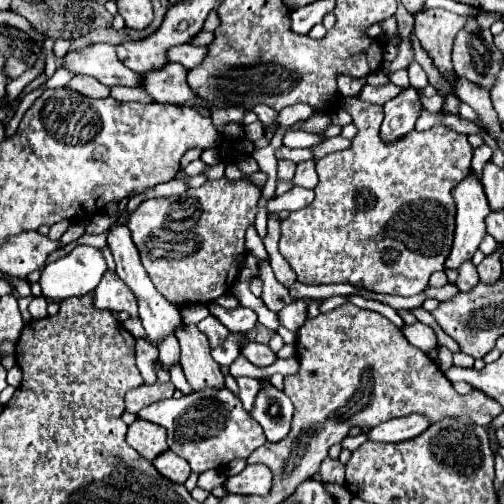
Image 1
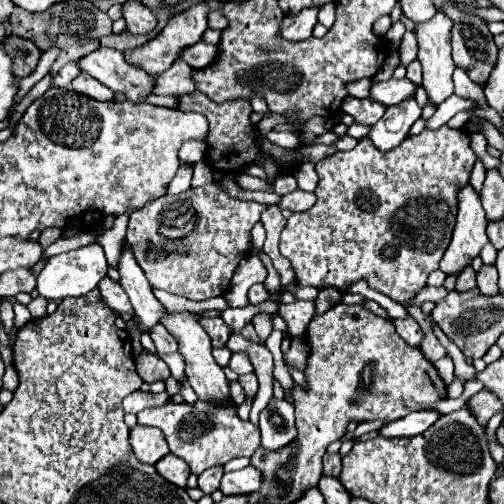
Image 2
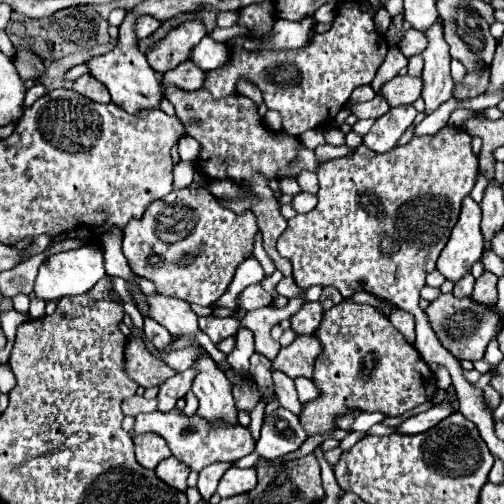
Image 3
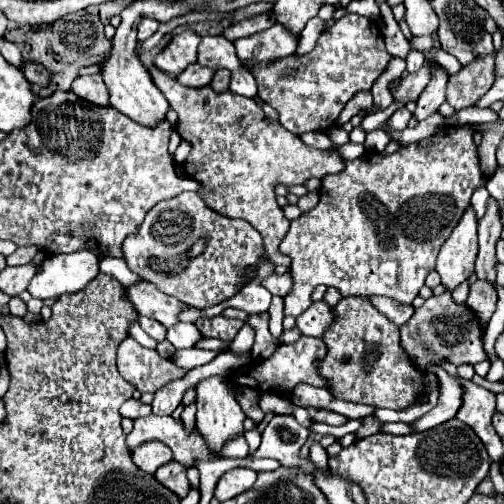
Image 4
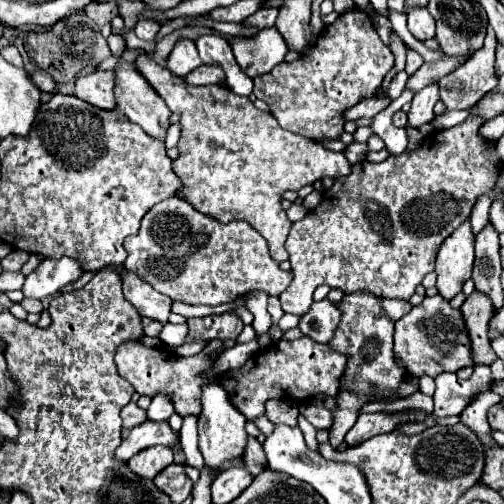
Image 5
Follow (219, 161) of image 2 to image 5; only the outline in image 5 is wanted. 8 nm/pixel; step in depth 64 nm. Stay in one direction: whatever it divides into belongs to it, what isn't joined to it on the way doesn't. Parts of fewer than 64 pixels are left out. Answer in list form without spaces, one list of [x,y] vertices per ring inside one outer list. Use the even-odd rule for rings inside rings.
[[[138,56],[136,68],[166,100],[168,108],[182,116],[180,158],[174,160],[174,172],[184,182],[180,196],[192,200],[192,206],[220,222],[246,220],[266,238],[270,256],[276,262],[288,260],[284,242],[292,222],[282,212],[282,192],[300,190],[326,176],[348,176],[350,162],[344,160],[344,154],[326,150],[304,136],[280,128],[272,114],[258,110],[248,98],[232,94],[226,86],[196,88],[184,84],[182,78],[146,56]]]

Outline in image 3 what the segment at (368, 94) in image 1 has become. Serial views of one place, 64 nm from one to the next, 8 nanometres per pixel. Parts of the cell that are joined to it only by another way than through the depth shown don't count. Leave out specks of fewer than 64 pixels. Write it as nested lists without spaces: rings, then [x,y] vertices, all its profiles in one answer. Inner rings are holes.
[[[396,76],[380,88],[380,96],[390,106],[412,104],[420,96],[420,92],[422,92],[422,80],[416,80],[412,76]]]

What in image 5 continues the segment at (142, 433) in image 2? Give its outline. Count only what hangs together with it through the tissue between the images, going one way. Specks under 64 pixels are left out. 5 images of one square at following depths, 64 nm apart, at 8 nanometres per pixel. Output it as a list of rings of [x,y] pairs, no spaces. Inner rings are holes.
[[[152,446],[144,448],[136,456],[128,460],[128,466],[132,466],[132,472],[136,472],[142,478],[154,478],[160,470],[164,470],[168,464],[172,464],[174,456],[168,446]]]

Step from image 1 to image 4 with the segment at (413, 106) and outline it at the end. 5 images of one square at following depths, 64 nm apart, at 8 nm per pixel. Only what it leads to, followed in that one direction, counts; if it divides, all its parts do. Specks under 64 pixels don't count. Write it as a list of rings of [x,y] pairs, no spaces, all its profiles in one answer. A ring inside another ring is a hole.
[[[406,106],[398,108],[390,118],[388,118],[388,124],[392,130],[404,130],[408,126],[408,120],[412,118],[412,112],[408,112]],[[372,130],[366,134],[364,140],[364,148],[368,152],[384,152],[384,148],[390,144],[390,134],[386,130]]]

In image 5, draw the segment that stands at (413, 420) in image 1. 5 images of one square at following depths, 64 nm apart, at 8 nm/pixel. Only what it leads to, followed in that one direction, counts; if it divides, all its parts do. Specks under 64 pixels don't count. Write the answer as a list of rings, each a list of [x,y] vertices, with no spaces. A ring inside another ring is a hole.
[[[476,364],[470,380],[460,380],[456,374],[450,372],[438,374],[435,378],[436,389],[433,395],[434,414],[426,416],[424,424],[434,426],[436,420],[440,418],[458,416],[476,394],[488,390],[490,382],[492,372],[490,366],[486,364]]]

